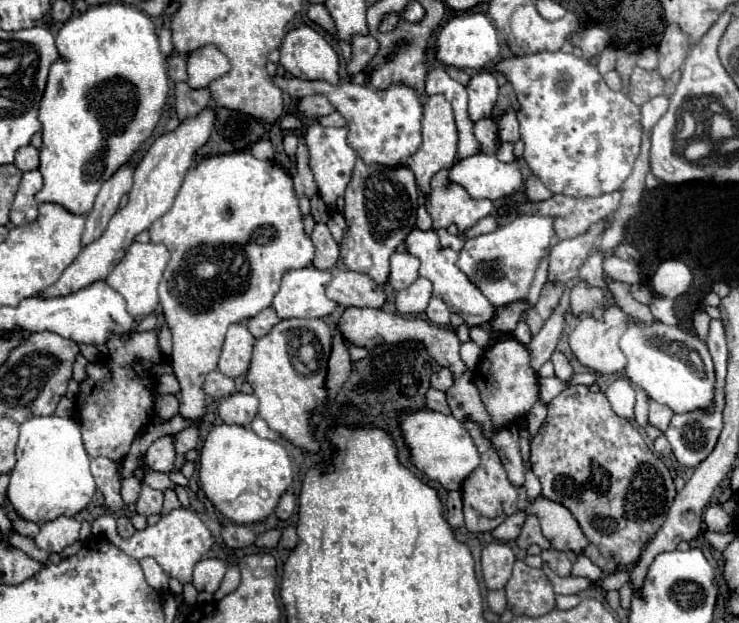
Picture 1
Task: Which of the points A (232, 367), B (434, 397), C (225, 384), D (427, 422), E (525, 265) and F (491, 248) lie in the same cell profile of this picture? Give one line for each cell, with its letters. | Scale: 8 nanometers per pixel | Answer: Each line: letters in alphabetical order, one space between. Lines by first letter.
A
B
C
D
E F

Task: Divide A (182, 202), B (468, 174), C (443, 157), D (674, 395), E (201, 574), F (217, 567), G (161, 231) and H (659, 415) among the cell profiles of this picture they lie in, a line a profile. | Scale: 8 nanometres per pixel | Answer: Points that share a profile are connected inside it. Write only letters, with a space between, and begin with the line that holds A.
A G
B
C
D
E F
H

